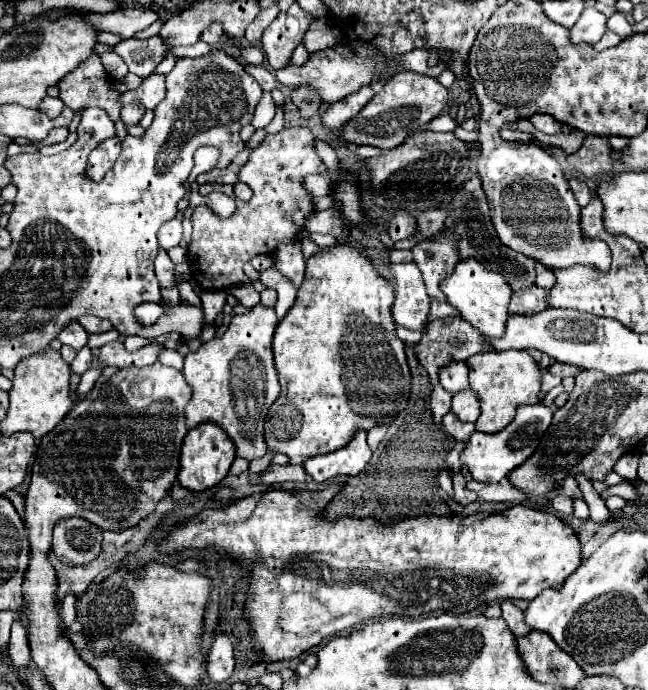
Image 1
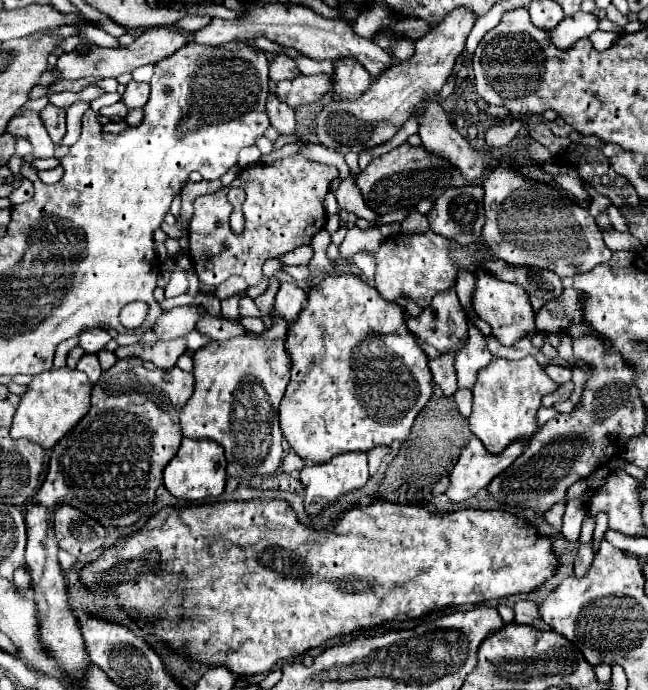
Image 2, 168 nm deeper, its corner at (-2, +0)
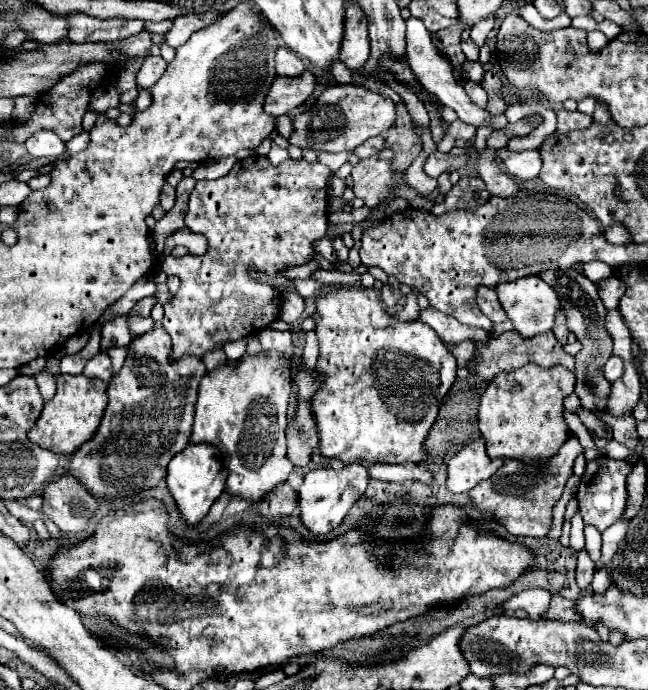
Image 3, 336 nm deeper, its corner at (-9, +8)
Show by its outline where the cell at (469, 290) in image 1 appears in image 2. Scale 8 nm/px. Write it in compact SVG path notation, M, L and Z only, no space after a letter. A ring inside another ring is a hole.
M479 274L477 276L477 290L473 294L473 306L481 320L489 322L493 328L493 336L503 346L513 346L521 338L531 338L535 334L535 312L529 302L529 294L523 292L525 288L509 282L501 282L491 274Z

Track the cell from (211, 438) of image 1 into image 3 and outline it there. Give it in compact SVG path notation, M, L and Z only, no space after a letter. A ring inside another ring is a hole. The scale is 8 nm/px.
M188 444L182 452L178 452L170 464L168 464L168 476L166 476L166 484L170 494L176 498L178 502L178 510L184 514L184 518L194 524L200 522L210 506L220 498L220 494L226 488L226 476L228 470L222 466L222 458L220 458L220 450L212 444Z

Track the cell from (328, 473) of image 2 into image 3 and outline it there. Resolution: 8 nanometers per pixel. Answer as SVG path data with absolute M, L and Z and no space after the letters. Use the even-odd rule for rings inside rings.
M352 462L338 470L334 468L310 470L304 476L302 488L298 492L300 494L300 516L302 516L304 526L312 530L316 536L324 536L330 530L334 530L342 522L342 518L348 514L352 504L364 494L368 480L370 480L368 466L364 466L362 462Z

